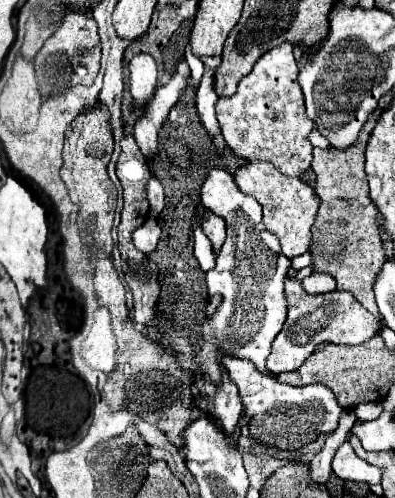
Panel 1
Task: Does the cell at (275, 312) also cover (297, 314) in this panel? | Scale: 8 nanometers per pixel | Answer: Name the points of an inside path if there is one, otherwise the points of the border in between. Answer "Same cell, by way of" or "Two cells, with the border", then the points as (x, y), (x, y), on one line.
Two cells, with the border (268, 373), (266, 361), (270, 356), (274, 339), (282, 330), (287, 319), (288, 302), (285, 296), (285, 280), (289, 273)

